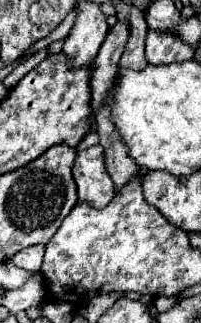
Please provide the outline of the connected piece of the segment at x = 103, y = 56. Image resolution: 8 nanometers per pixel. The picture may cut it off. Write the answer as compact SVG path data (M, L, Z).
M117 22L113 28L109 28L109 34L95 58L93 64L93 78L91 78L91 92L93 92L93 114L99 110L99 104L103 104L105 92L113 84L113 76L117 72L117 62L125 50L125 44L129 40L129 24Z

